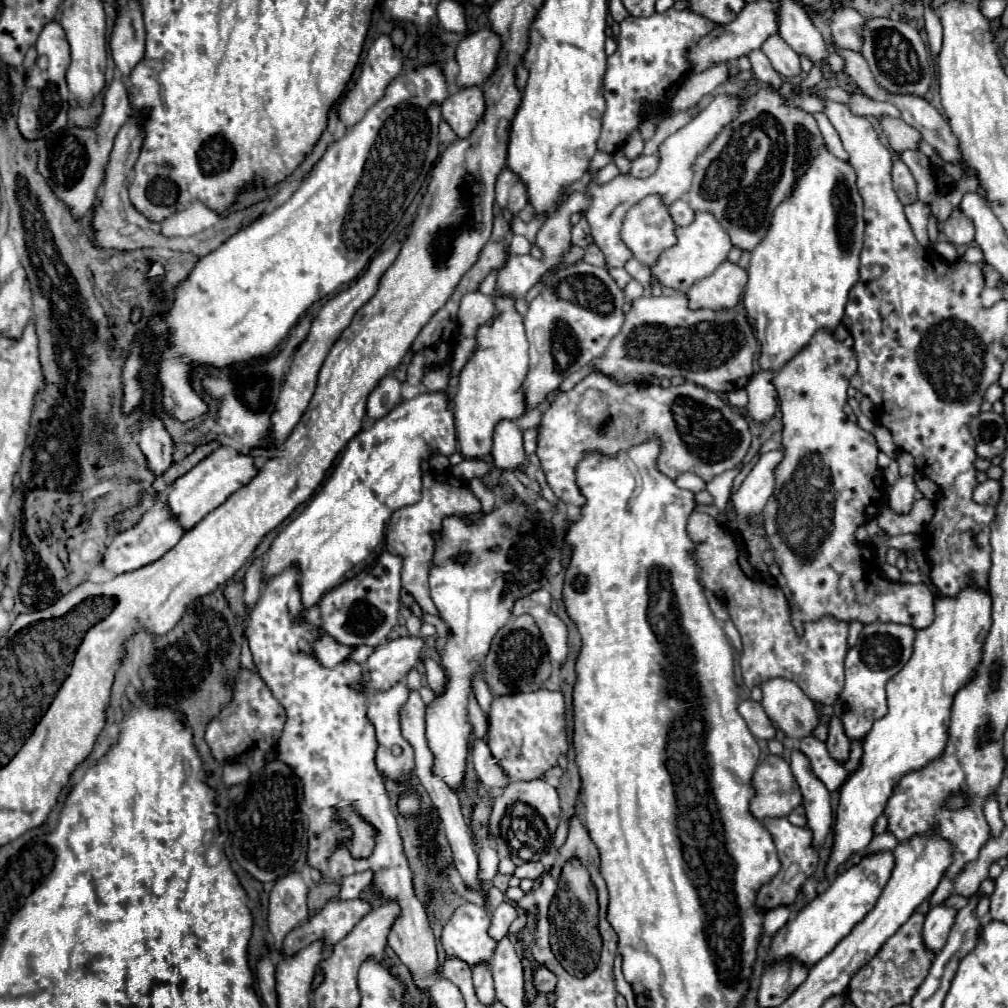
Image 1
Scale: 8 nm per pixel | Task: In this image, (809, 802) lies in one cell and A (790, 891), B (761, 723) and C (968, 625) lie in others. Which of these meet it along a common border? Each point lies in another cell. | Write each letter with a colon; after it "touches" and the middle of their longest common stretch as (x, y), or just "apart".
A: touches (811, 839)
B: apart
C: touches (833, 819)

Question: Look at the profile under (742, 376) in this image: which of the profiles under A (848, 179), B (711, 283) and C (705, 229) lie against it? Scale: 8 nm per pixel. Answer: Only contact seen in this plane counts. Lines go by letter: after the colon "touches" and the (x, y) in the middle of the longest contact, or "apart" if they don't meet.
A: touches (754, 334)
B: touches (705, 307)
C: touches (677, 292)

